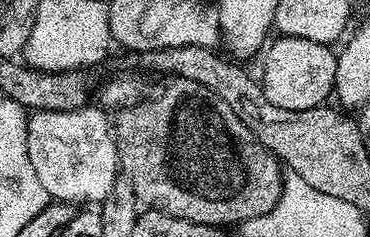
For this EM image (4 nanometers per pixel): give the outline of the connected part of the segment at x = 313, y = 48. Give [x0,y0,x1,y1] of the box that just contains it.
[260,36,338,110]

